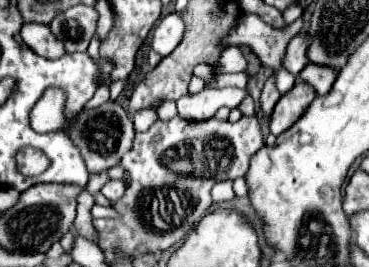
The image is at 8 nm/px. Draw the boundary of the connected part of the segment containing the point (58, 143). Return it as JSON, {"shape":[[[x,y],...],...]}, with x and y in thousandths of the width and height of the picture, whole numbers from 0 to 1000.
{"shape":[[[168,494],[114,502],[108,562],[119,562],[119,577],[136,592],[136,629],[108,659],[65,667],[65,712],[92,689],[136,689],[136,682],[233,697],[244,652],[228,622],[228,599],[217,592],[211,554],[179,502]]]}

